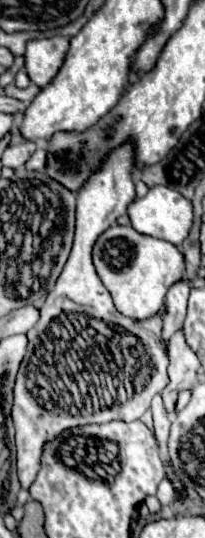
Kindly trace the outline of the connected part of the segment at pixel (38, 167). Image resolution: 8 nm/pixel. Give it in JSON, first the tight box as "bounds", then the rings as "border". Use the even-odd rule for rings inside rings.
{"bounds":[27,149,47,171],"border":[[[37,149],[31,157],[31,161],[27,161],[27,169],[35,169],[35,171],[43,171],[47,167],[47,151],[45,149]]]}

